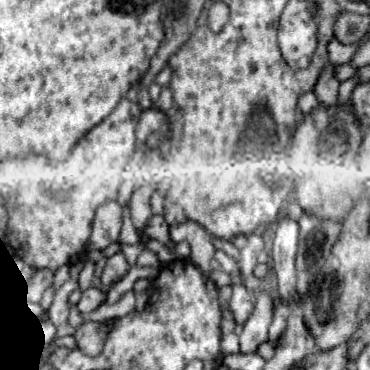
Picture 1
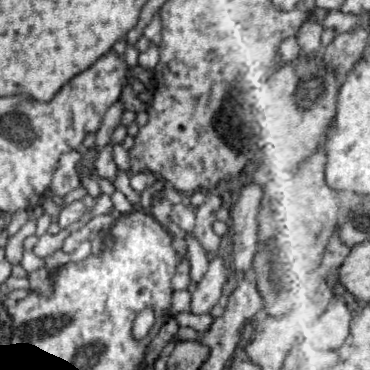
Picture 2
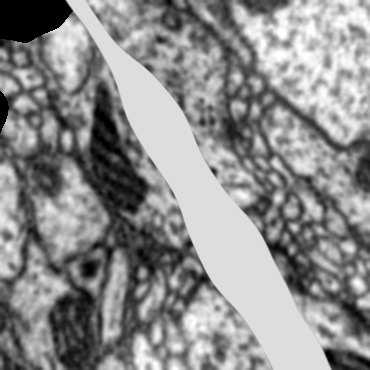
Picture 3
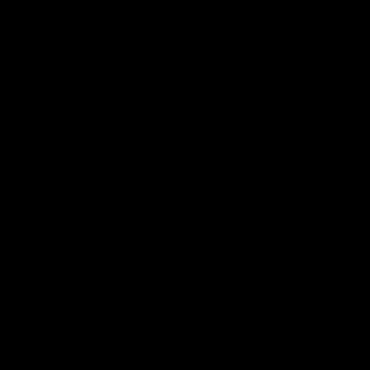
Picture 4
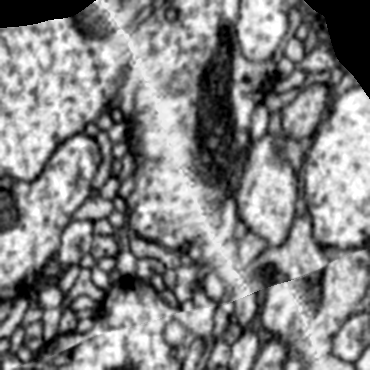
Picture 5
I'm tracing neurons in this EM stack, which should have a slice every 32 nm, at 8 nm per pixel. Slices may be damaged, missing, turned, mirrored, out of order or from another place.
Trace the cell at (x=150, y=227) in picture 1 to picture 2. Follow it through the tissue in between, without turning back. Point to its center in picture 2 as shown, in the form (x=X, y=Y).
(x=121, y=183)

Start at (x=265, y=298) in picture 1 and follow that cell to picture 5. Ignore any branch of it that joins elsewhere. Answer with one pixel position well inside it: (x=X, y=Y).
(x=245, y=350)

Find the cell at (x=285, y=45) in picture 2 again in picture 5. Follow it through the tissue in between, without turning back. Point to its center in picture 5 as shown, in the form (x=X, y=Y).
(x=260, y=118)

